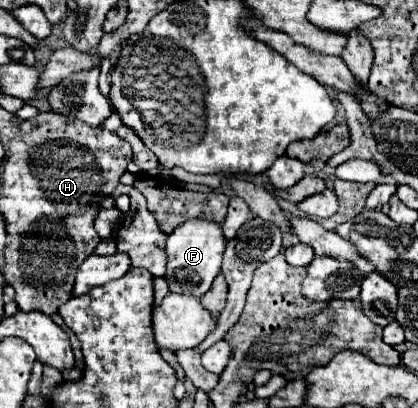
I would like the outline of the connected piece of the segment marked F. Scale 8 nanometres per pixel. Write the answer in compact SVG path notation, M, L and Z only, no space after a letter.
M189 218L181 226L173 230L167 238L167 256L169 256L169 266L167 266L167 280L171 292L183 292L191 296L203 296L209 288L215 276L221 272L221 260L225 252L225 236L221 230L221 222L215 220L205 220L205 218Z

